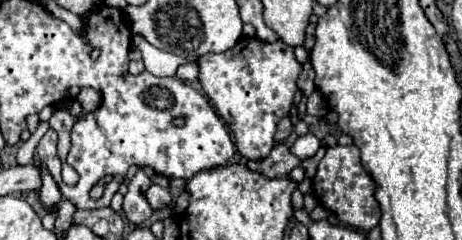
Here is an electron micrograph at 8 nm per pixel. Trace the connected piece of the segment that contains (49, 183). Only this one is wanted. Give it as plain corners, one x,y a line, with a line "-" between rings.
40,166
40,168
42,168
42,188
38,190
40,200
42,200
42,204
44,204
48,210
54,210
54,212
56,212
58,206
60,206
62,194
60,194
56,182
52,180
52,176
48,174
48,170
46,170
44,166

